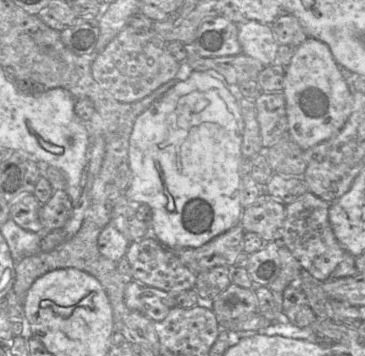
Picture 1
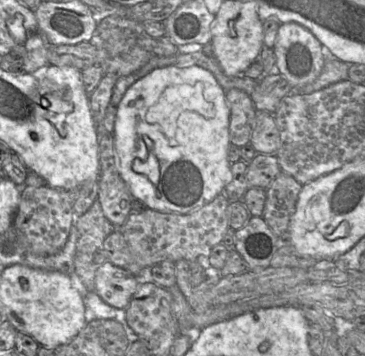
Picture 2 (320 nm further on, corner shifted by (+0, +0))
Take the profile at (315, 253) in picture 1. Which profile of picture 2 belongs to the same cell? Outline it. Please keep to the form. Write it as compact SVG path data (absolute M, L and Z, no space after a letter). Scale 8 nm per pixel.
M281 171L266 189L262 218L272 232L287 242L288 227L303 185Z

